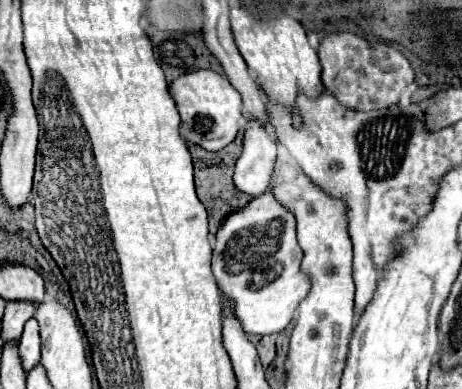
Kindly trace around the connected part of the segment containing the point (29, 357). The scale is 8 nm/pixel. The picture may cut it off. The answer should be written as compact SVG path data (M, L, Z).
M35 318L27 320L23 336L21 336L21 344L19 344L19 352L21 352L21 360L23 360L23 368L31 370L41 356L41 336L39 336L39 324Z

